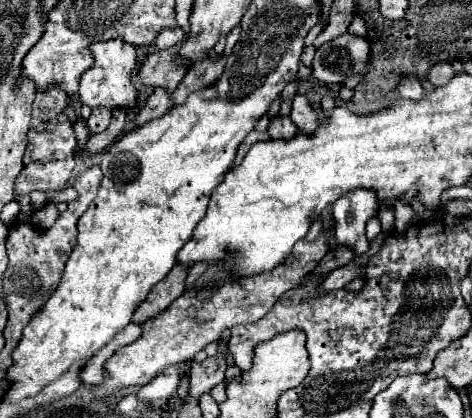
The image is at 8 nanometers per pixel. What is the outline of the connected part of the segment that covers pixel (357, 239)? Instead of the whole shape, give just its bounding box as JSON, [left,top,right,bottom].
[334,196,372,256]

